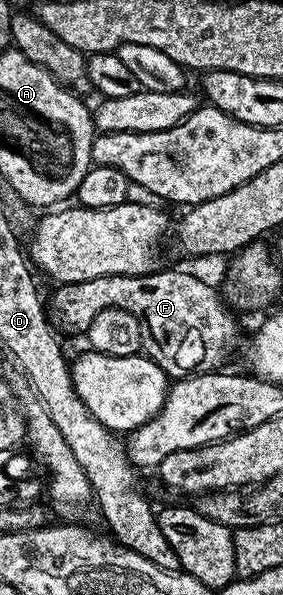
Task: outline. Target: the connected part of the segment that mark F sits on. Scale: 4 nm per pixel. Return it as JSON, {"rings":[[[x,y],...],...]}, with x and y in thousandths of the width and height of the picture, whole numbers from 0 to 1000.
{"rings":[[[576,452],[505,466],[424,459],[247,479],[205,477],[191,484],[201,487],[187,492],[187,519],[223,551],[286,556],[314,555],[350,523],[449,521],[477,529],[498,551],[509,598],[544,607],[601,637],[777,622],[809,593],[837,587],[837,539],[809,528],[813,514],[717,467],[640,452]]]}

